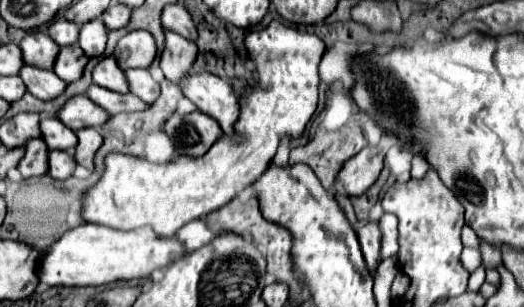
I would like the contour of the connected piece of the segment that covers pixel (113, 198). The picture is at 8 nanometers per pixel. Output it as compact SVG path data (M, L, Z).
M271 21L265 29L249 33L245 37L245 47L259 79L257 85L253 85L239 97L239 117L233 125L233 135L223 135L221 139L217 139L215 145L205 155L199 157L177 155L167 163L149 163L147 159L125 153L105 155L105 167L99 181L81 193L83 219L87 219L89 223L109 225L121 231L151 227L159 237L173 237L189 221L199 219L211 211L217 211L219 207L229 203L243 187L255 183L263 175L263 171L269 169L283 137L299 139L303 135L307 121L317 109L317 87L319 87L317 67L325 51L325 43L315 33L299 31L279 21Z

